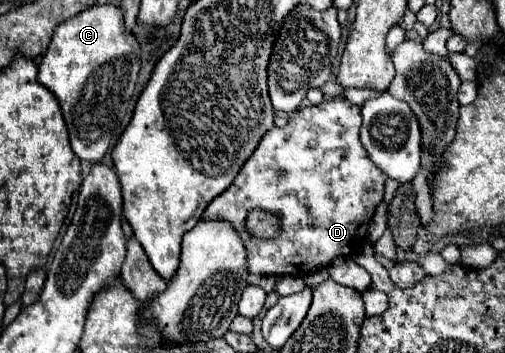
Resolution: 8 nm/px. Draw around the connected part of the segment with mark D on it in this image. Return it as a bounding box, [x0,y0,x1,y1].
[202,98,386,276]

